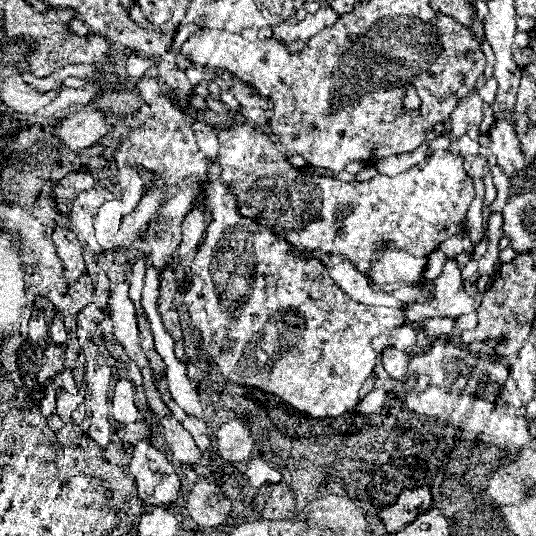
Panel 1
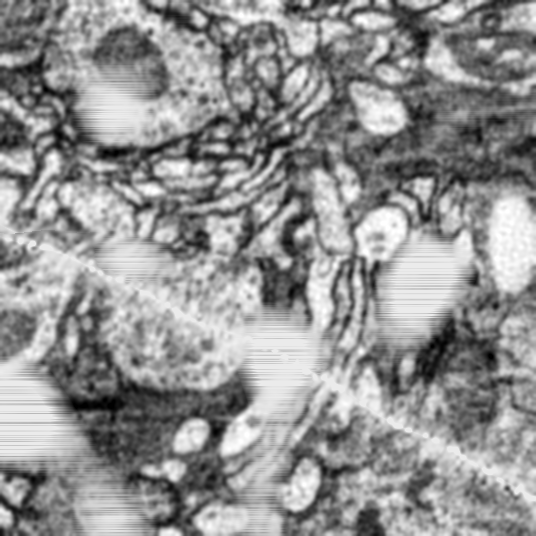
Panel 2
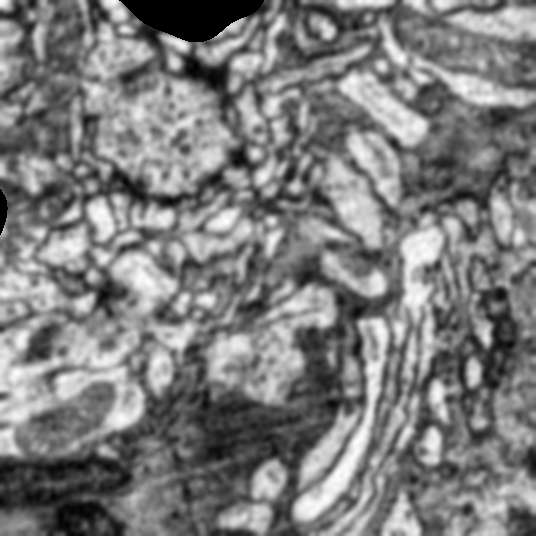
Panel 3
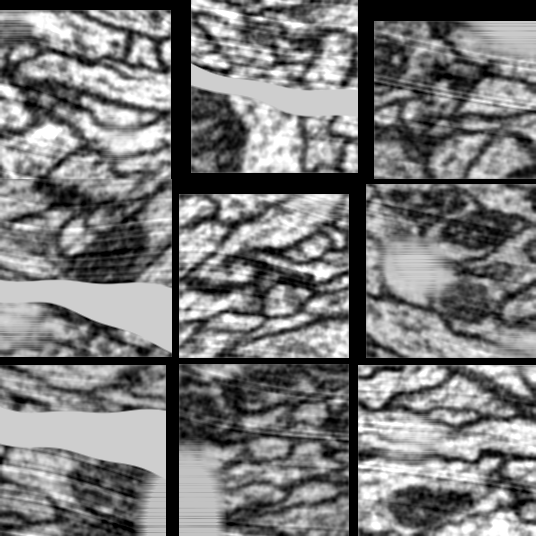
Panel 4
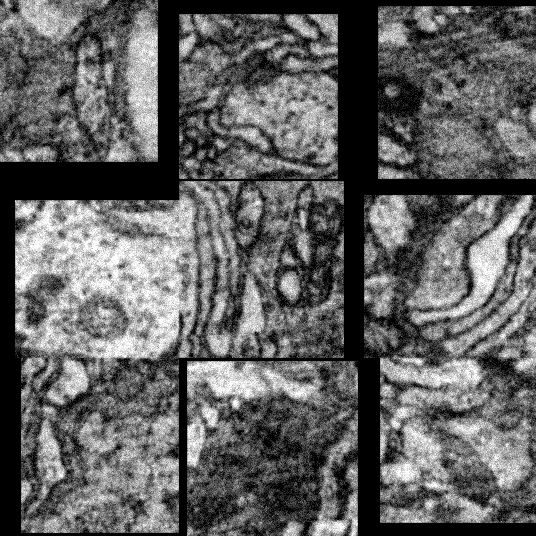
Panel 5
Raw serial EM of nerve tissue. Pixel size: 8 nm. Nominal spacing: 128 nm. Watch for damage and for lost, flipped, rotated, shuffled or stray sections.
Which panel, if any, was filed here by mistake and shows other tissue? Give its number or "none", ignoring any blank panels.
4

